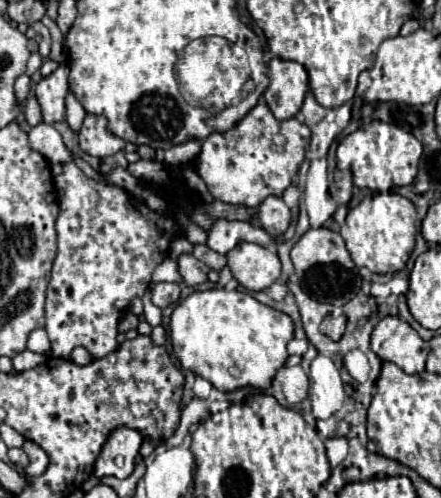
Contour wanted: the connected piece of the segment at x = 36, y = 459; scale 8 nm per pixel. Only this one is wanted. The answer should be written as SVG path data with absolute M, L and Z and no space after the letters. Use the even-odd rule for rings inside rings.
M27 440L23 444L23 450L29 456L29 466L25 468L25 474L27 476L39 476L39 474L43 474L45 468L47 468L47 464L49 464L49 458L47 458L45 450L41 446L37 446L35 442L31 442L31 440Z

